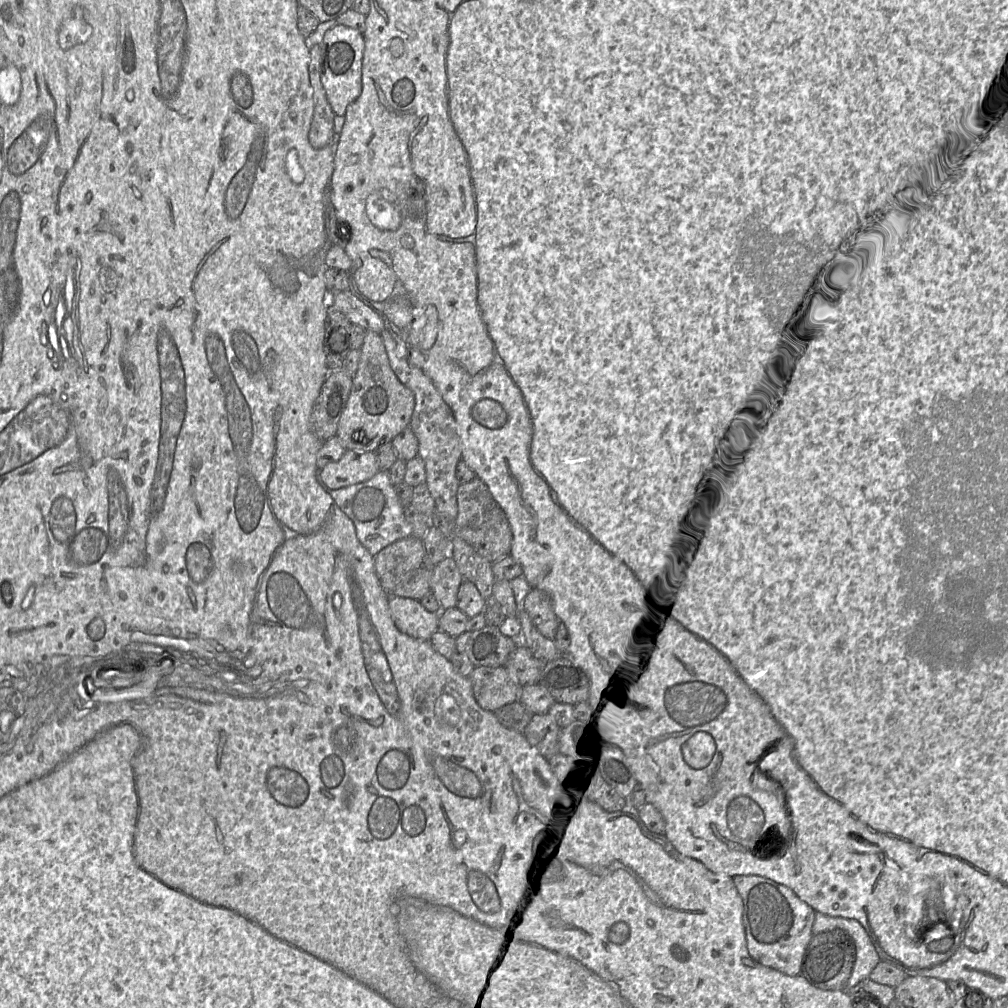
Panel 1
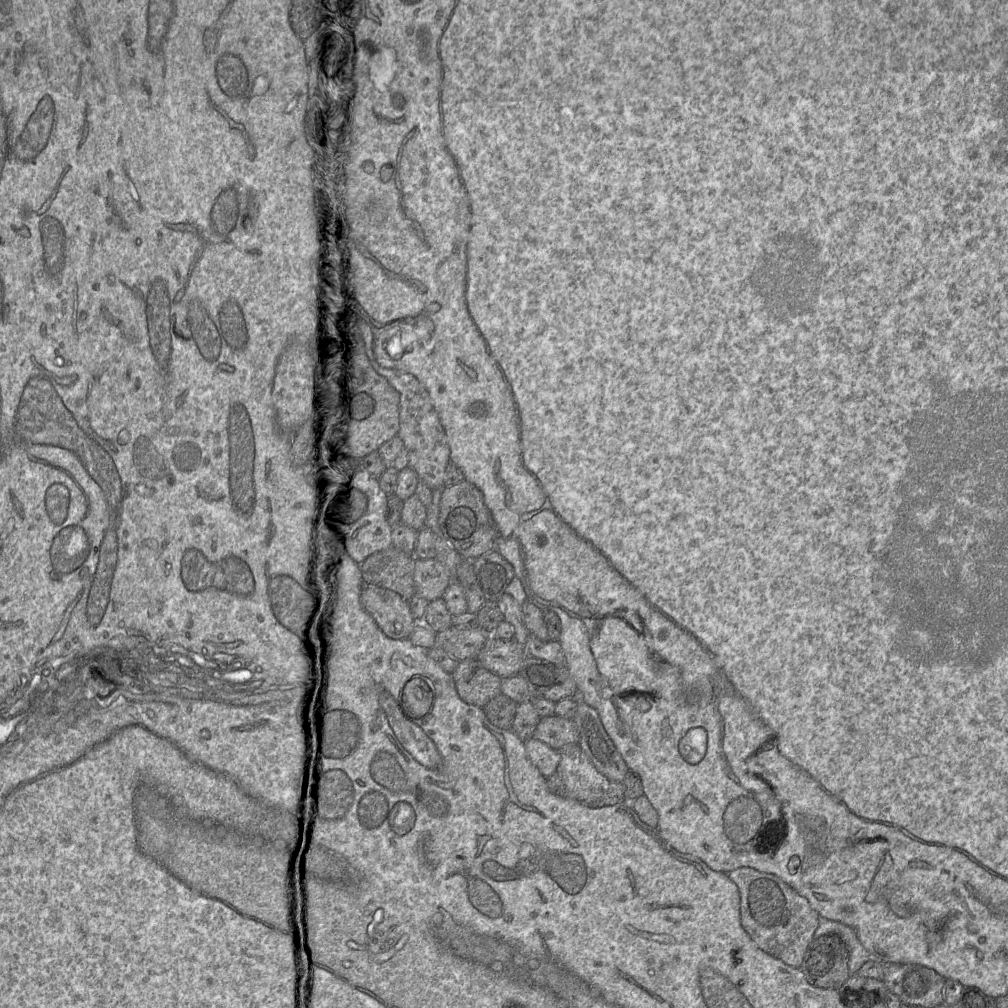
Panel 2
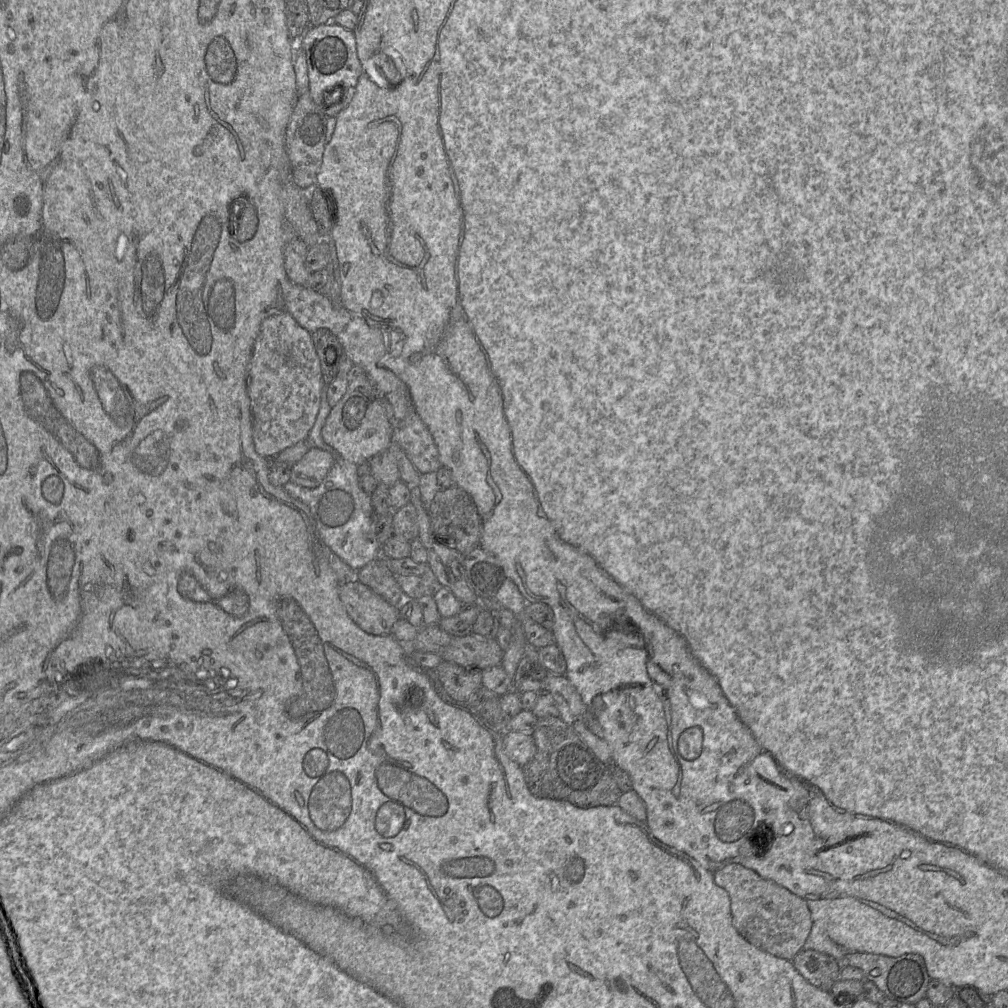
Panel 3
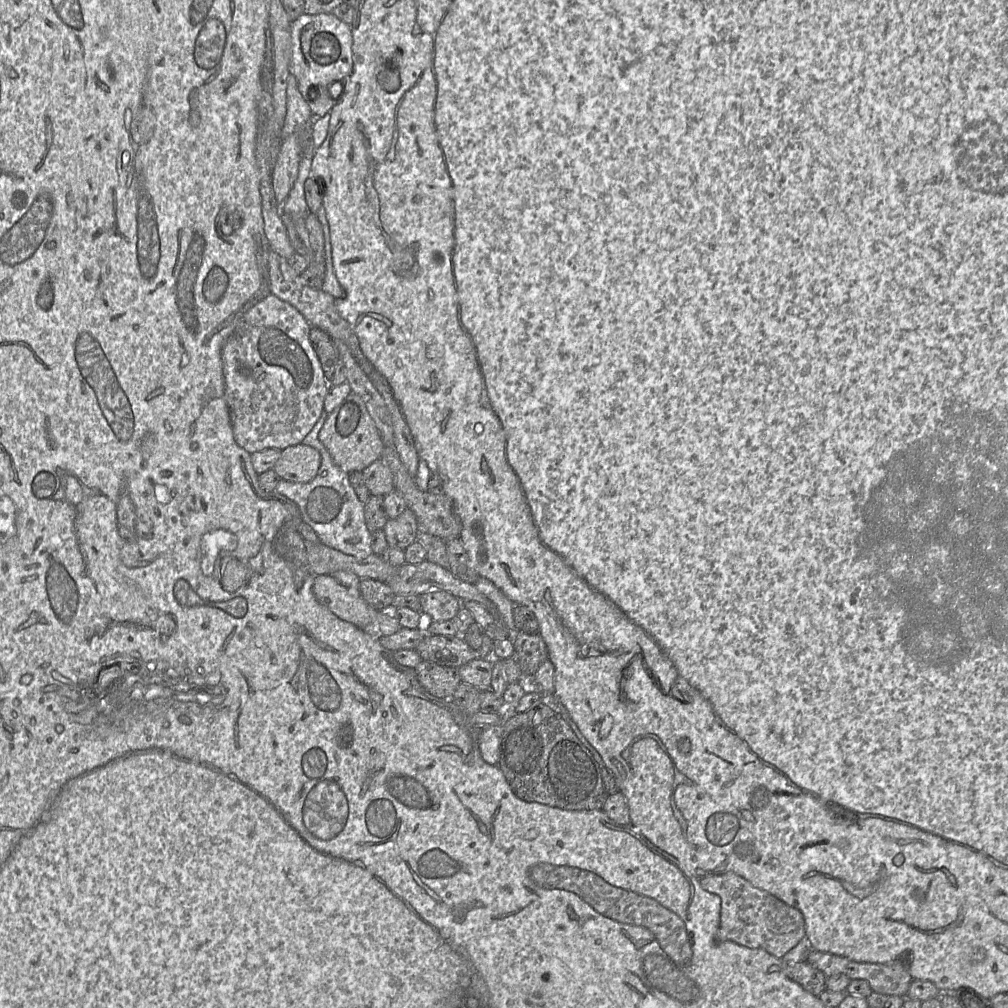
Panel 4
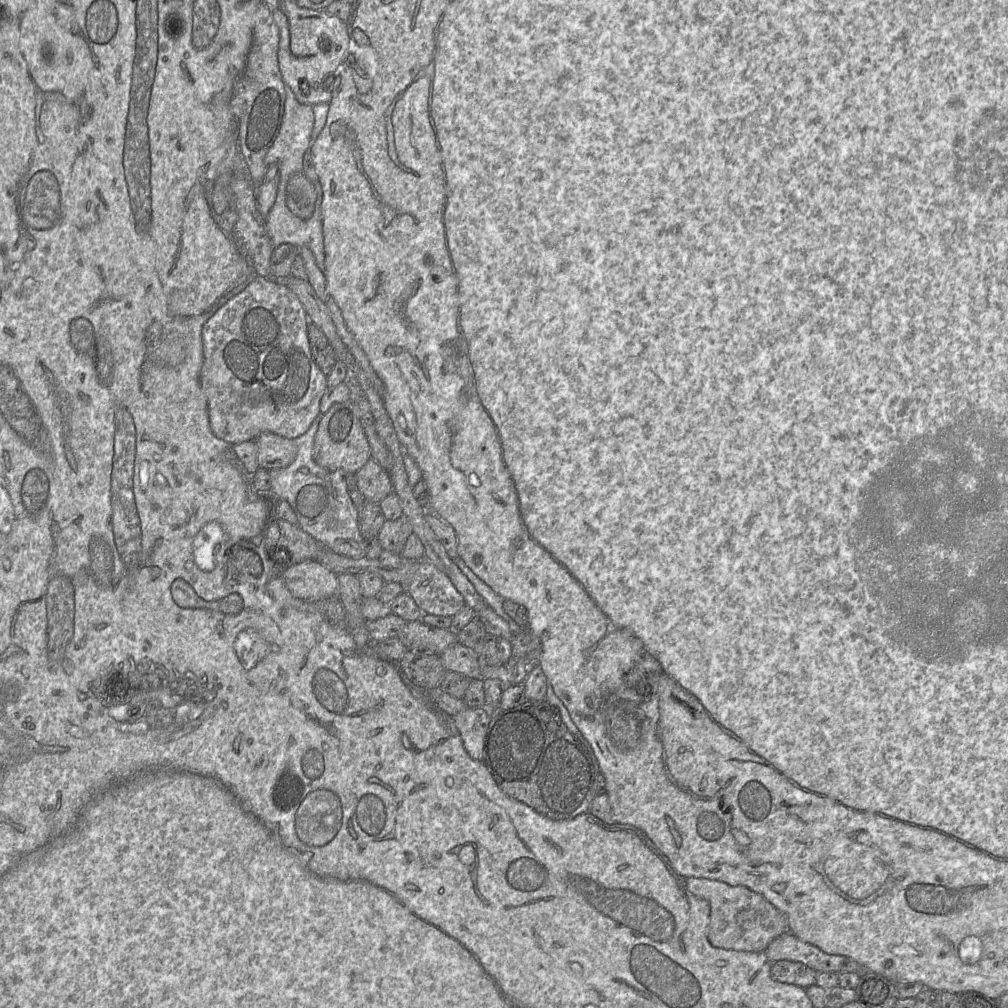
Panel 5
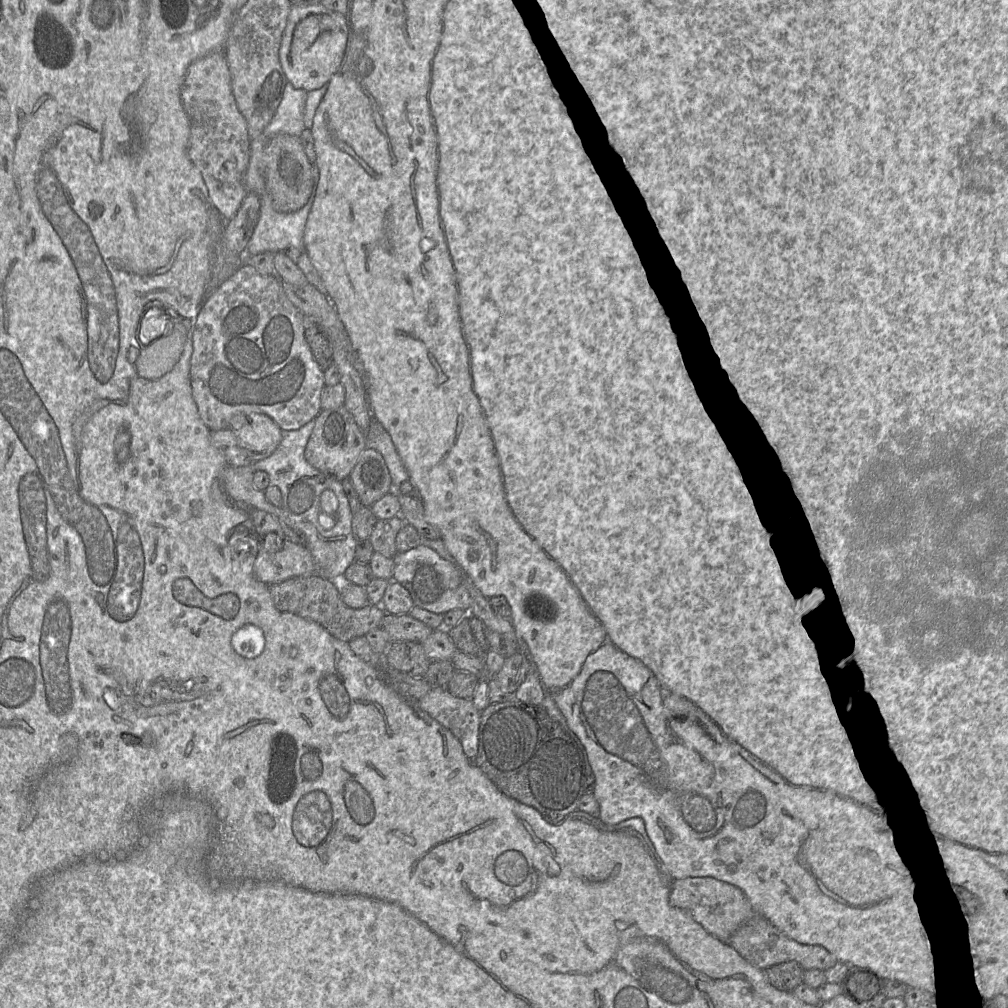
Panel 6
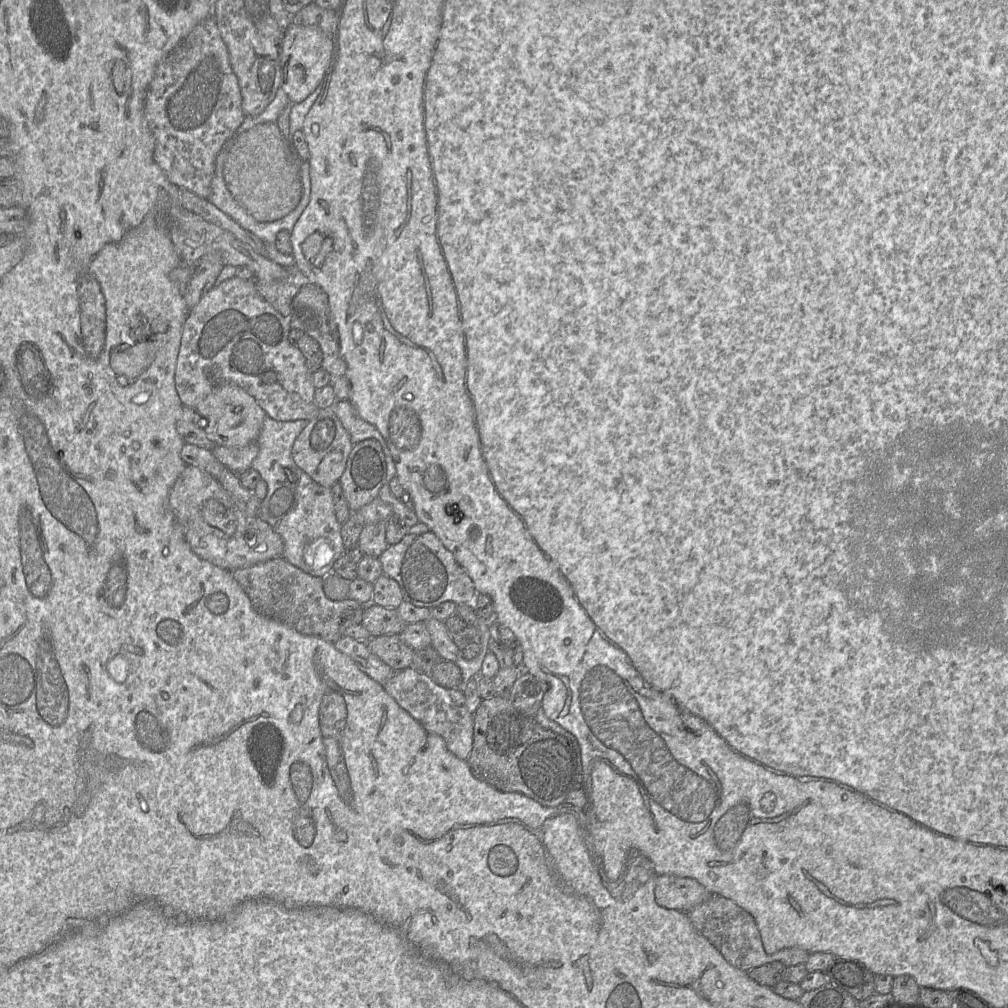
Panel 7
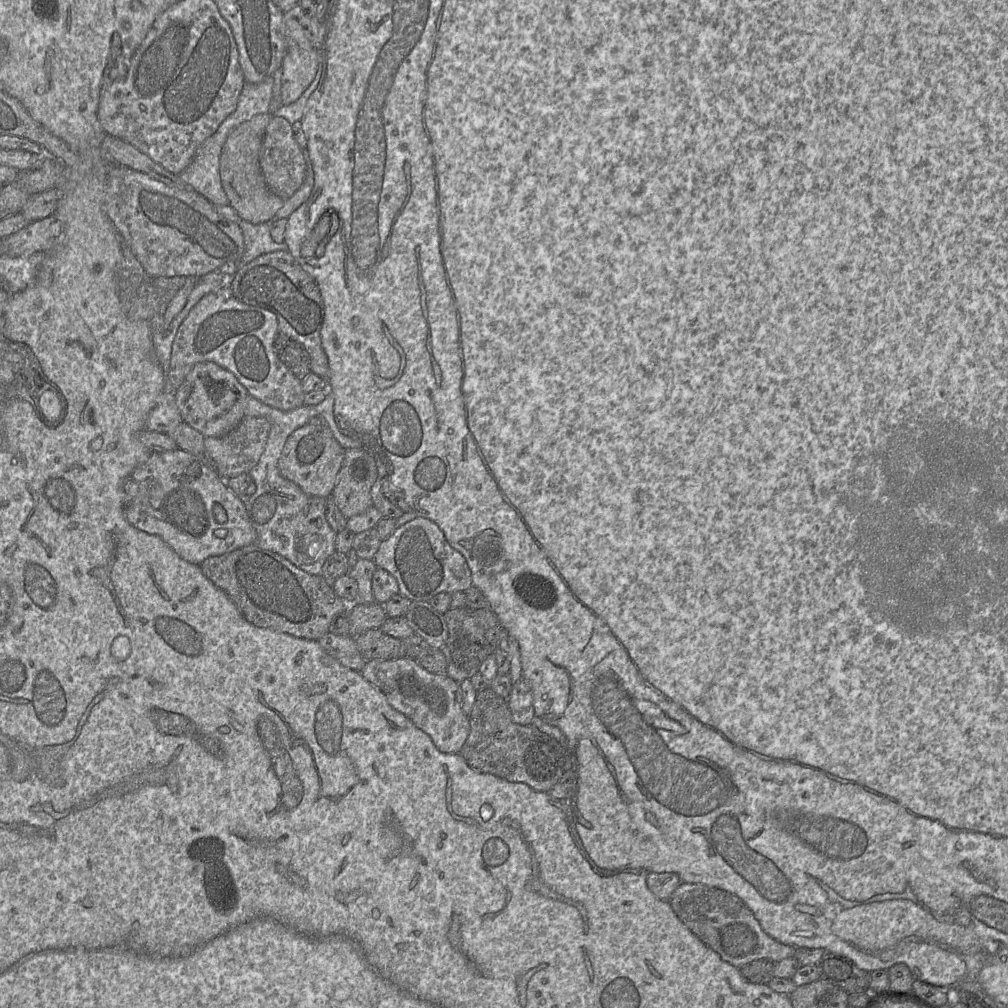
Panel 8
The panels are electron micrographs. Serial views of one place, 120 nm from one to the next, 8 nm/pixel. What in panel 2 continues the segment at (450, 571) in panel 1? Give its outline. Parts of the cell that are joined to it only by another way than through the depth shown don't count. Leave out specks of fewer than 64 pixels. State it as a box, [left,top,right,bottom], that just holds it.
[413,558,452,602]

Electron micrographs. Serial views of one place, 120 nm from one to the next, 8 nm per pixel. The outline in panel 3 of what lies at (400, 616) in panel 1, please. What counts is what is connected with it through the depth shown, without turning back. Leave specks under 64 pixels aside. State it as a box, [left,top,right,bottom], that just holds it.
[339,578,399,635]

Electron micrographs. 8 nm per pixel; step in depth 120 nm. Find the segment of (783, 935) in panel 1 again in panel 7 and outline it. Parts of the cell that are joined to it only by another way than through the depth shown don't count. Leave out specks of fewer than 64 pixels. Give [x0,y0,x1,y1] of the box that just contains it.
[654,875,713,913]

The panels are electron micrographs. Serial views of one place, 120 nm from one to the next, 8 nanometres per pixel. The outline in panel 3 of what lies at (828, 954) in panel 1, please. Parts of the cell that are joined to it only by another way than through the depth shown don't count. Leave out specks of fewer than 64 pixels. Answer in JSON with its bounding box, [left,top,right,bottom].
[791,950,841,991]

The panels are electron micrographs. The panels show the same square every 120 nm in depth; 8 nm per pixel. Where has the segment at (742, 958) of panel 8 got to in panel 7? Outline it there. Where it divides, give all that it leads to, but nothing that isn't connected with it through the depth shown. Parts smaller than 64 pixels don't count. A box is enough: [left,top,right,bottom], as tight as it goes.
[686,895,810,972]

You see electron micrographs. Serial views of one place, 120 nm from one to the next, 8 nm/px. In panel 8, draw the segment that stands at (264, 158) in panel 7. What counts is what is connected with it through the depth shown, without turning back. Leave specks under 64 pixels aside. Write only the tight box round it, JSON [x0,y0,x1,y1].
[220,113,285,224]

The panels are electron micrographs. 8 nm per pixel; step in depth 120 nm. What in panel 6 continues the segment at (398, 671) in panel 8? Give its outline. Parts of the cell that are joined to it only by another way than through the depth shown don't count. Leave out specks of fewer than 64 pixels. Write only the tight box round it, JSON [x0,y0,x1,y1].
[417,686,481,763]

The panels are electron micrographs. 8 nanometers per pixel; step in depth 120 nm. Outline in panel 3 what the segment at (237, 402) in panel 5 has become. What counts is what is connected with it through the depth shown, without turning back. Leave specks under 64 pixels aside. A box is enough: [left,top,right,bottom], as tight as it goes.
[248,311,324,459]

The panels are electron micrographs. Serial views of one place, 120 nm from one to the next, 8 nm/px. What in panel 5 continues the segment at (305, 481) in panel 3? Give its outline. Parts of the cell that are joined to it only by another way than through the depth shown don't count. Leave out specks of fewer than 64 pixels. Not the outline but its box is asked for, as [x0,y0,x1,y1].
[255,432,297,470]

